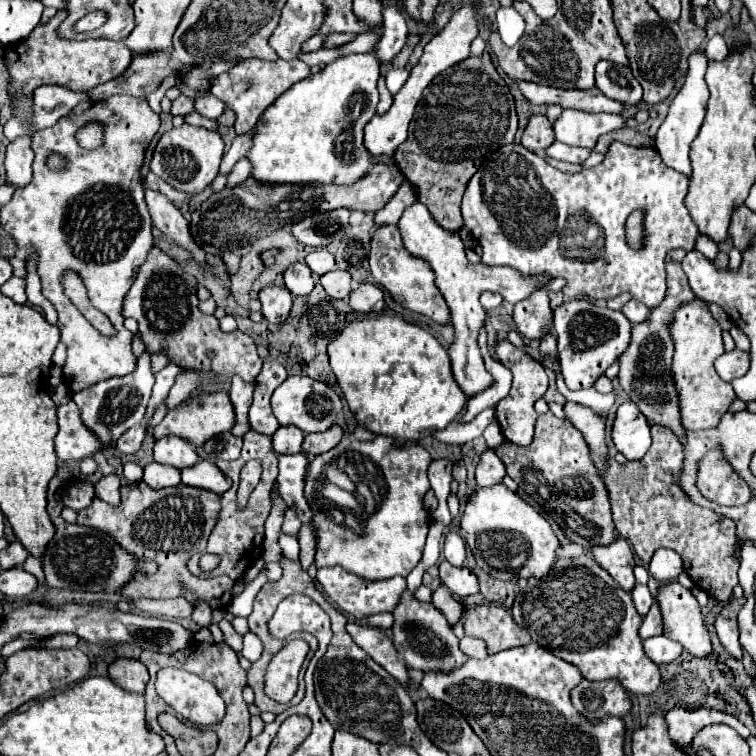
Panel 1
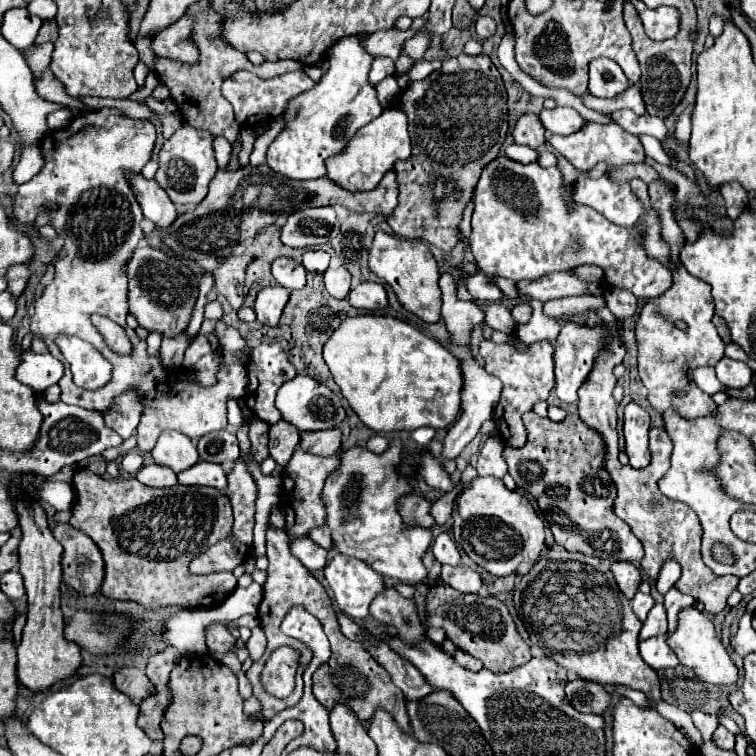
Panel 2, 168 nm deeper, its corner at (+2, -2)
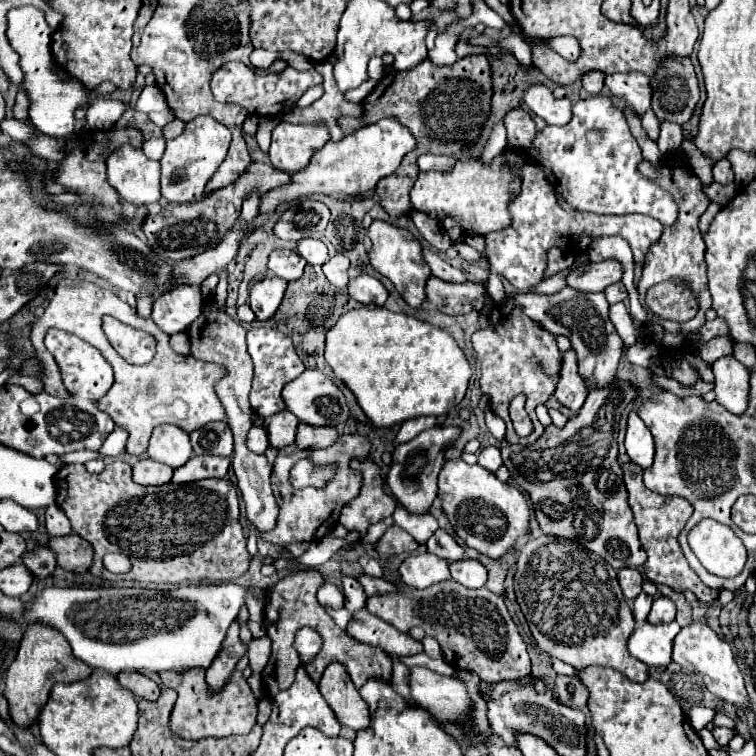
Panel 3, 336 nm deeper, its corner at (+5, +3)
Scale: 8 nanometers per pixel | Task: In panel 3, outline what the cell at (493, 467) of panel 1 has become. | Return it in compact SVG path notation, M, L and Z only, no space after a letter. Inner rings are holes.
M487 445L481 449L479 453L479 465L483 465L485 469L489 469L491 473L495 473L503 463L501 463L501 453L499 453L499 447L495 445Z

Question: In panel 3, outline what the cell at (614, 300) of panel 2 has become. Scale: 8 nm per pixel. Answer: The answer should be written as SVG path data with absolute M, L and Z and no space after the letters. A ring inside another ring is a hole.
M617 281L617 283L613 283L613 285L609 285L605 289L605 297L607 297L609 305L619 303L619 301L625 301L627 299L627 289L625 289L625 285L621 281Z

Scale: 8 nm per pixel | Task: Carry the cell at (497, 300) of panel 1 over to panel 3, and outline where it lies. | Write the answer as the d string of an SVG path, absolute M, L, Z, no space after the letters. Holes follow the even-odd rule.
M423 249L423 255L425 255L425 261L429 263L429 267L431 267L431 271L433 271L435 277L439 277L443 281L449 281L449 283L465 283L467 281L465 273L461 269L457 269L457 267L449 265L447 261L439 259L433 251Z

